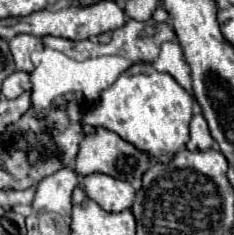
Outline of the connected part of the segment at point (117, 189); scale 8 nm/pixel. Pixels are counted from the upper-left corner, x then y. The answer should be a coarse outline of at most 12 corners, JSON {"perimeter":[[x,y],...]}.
{"perimeter":[[95,172],[79,188],[105,212],[131,208],[135,190],[129,182]]}

